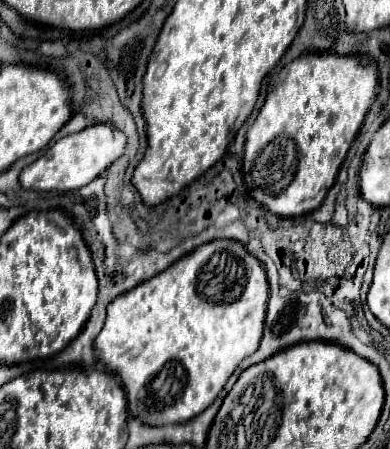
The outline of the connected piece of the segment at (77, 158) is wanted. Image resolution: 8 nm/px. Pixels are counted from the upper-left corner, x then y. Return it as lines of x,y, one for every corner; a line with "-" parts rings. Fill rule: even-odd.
97,123
91,127
85,127
79,133
71,133
63,139
59,139
53,147
49,147
39,159
29,163
21,175
19,185
23,189
35,189
35,191
75,191
87,183
91,183
95,177
99,177
121,153
125,151
125,133
109,123

